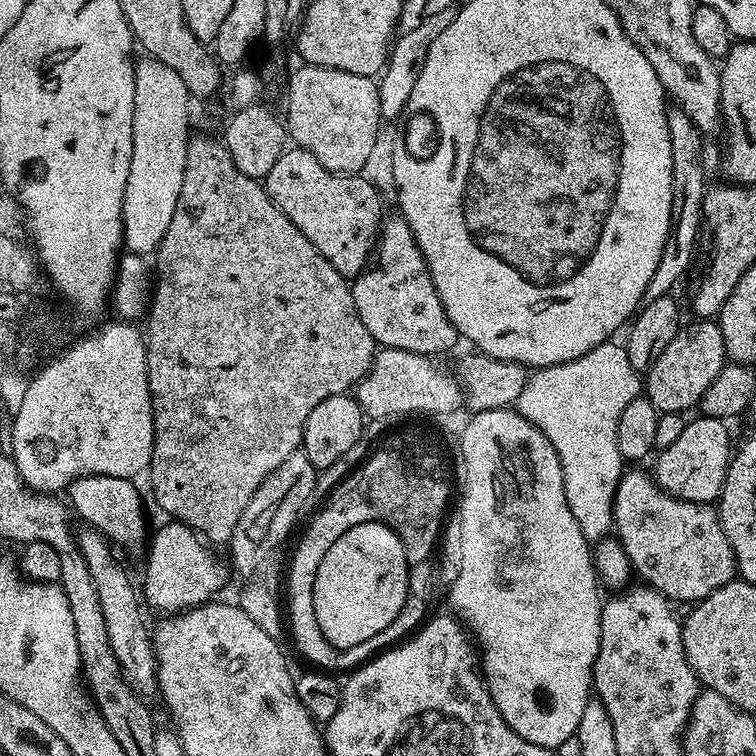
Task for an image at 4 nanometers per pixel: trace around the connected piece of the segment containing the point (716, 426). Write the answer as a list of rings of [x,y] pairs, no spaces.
[[[703,414],[697,417],[697,420],[689,419],[685,423],[681,436],[669,448],[659,449],[654,479],[662,491],[669,492],[674,498],[695,504],[712,504],[720,499],[728,461],[734,451],[734,439],[728,433],[729,425],[725,421]]]

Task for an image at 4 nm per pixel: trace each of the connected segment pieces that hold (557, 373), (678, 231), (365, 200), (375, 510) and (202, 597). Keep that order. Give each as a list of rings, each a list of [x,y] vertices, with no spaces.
[[[610,339],[604,344],[598,345],[594,350],[587,352],[582,358],[574,358],[570,362],[562,362],[561,364],[555,364],[549,368],[535,369],[535,371],[529,375],[525,389],[522,390],[521,396],[516,400],[514,405],[515,411],[521,412],[534,427],[538,430],[542,430],[542,434],[546,434],[546,438],[550,438],[550,446],[554,446],[554,450],[562,462],[562,474],[564,475],[564,485],[566,486],[566,498],[570,506],[570,514],[574,514],[574,518],[578,518],[582,534],[590,542],[605,539],[613,527],[612,507],[614,506],[614,498],[616,497],[616,487],[626,468],[626,461],[624,457],[620,455],[618,442],[616,441],[618,438],[618,418],[622,418],[622,410],[626,410],[626,406],[630,406],[630,402],[634,402],[634,398],[641,395],[642,392],[641,373],[636,372],[634,366],[630,366],[627,347],[625,347],[623,343],[616,343],[617,341],[615,339]]]
[[[668,108],[667,129],[670,130],[671,144],[671,212],[672,230],[667,246],[663,250],[662,258],[658,262],[658,270],[650,280],[645,292],[647,301],[669,295],[672,288],[687,272],[694,252],[694,244],[699,228],[702,228],[704,195],[708,189],[708,182],[704,174],[704,136],[694,126],[689,115],[681,108]]]
[[[289,147],[262,181],[268,197],[310,238],[310,246],[345,278],[355,278],[369,267],[385,219],[380,192],[364,174],[331,172],[304,148]]]
[[[373,451],[353,475],[341,480],[328,493],[322,506],[315,512],[320,516],[332,512],[336,506],[334,524],[346,534],[350,526],[362,526],[362,522],[388,524],[400,535],[406,550],[409,565],[423,564],[433,559],[442,540],[442,529],[449,511],[448,494],[450,484],[432,484],[432,480],[412,480],[400,469],[400,463],[393,456],[380,456]]]
[[[168,522],[165,528],[157,530],[150,544],[151,540],[147,545],[148,565],[144,568],[142,600],[149,609],[157,608],[160,614],[175,614],[209,603],[215,597],[212,595],[227,582],[228,572],[230,576],[229,565],[216,560],[212,553],[215,551],[182,523]]]

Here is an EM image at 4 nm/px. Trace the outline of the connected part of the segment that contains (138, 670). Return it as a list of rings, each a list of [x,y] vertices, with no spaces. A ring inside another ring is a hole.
[[[84,530],[79,533],[78,543],[86,566],[90,566],[90,578],[94,578],[94,586],[98,589],[98,602],[102,602],[102,614],[106,618],[106,634],[110,634],[110,650],[114,650],[114,658],[118,658],[120,672],[134,691],[145,698],[151,697],[151,692],[155,693],[158,688],[156,650],[152,646],[152,632],[144,625],[146,608],[138,595],[137,585],[136,588],[132,585],[127,570],[116,561],[108,537],[95,530]]]

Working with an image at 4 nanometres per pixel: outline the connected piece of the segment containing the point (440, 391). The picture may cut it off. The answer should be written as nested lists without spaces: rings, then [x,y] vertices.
[[[380,348],[370,370],[354,389],[354,395],[365,417],[371,419],[408,416],[411,412],[437,414],[454,411],[462,404],[462,384],[440,365],[439,359],[414,354],[410,350]]]

